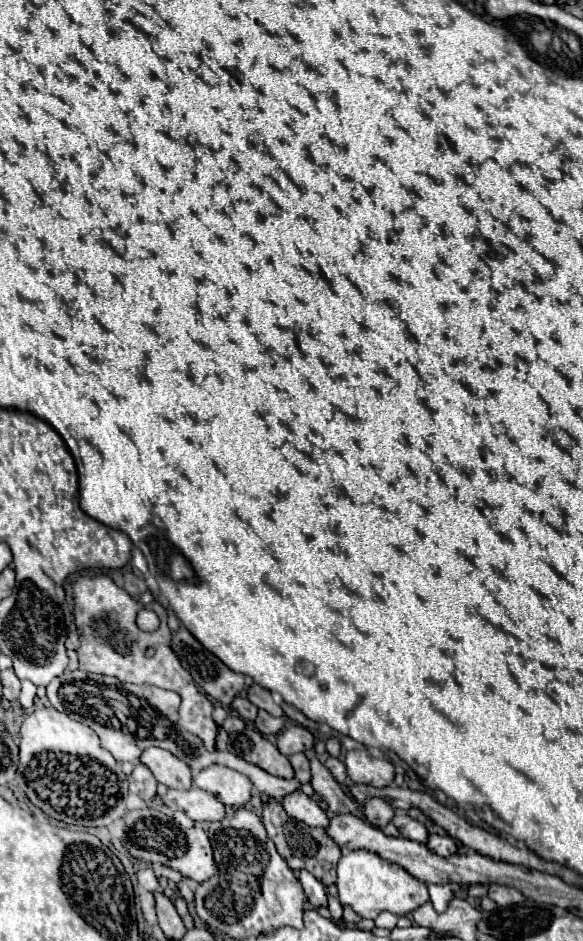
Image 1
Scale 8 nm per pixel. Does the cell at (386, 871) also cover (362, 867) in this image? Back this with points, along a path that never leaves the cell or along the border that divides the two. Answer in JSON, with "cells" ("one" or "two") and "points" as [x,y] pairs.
{"cells":"one","points":[[374,871]]}

